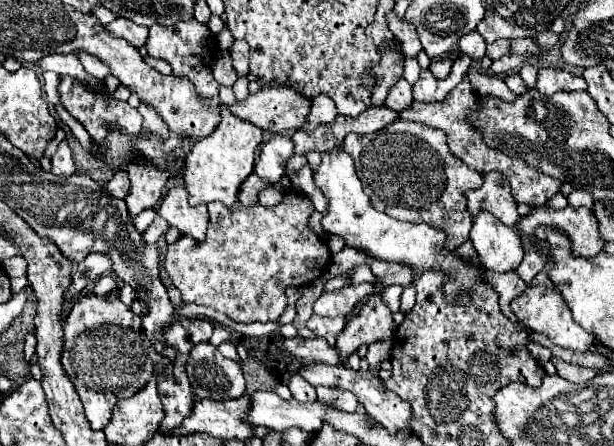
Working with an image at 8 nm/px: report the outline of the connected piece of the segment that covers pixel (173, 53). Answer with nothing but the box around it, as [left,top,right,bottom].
[145,18,219,106]

